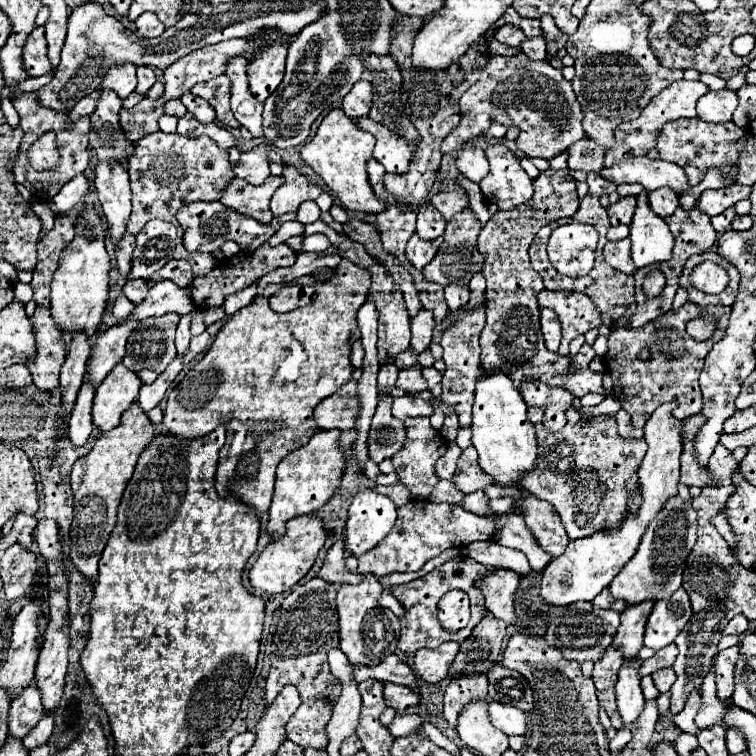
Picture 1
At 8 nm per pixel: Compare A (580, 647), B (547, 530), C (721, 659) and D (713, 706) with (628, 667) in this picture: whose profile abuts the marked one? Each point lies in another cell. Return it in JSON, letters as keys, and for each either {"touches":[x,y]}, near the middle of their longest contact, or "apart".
{"A":"apart","B":"apart","C":"apart","D":"apart"}

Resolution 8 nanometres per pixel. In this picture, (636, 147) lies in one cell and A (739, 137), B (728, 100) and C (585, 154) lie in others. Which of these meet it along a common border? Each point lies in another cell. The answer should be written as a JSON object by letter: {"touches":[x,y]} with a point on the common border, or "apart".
{"A":{"touches":[671,121]},"B":{"touches":[697,103]},"C":{"touches":[603,157]}}

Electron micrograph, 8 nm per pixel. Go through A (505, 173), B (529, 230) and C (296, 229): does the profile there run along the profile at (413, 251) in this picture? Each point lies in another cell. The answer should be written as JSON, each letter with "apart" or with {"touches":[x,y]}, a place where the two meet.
{"A":"apart","B":"apart","C":"apart"}

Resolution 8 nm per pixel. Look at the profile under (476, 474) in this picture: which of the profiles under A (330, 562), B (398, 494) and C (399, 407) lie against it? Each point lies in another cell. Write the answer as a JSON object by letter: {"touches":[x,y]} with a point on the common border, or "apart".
{"A":"apart","B":"apart","C":"apart"}

